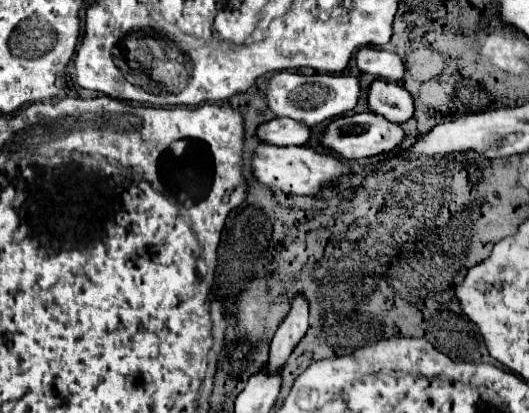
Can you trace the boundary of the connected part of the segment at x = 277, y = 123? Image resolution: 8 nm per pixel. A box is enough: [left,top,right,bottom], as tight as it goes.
[256,118,310,146]

